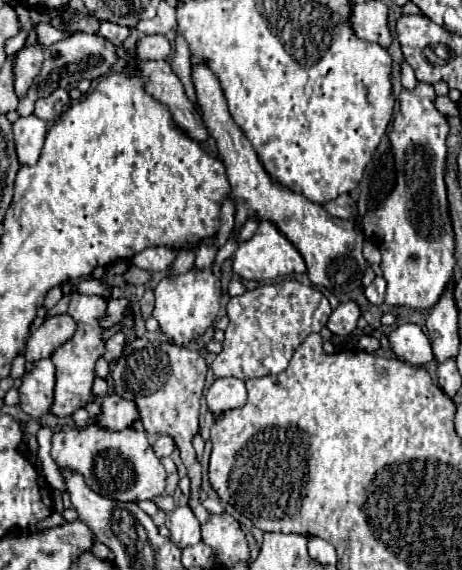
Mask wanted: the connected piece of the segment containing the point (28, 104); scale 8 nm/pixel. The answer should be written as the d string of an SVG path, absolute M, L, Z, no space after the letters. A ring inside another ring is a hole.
M73 33L71 37L67 39L61 39L49 47L45 47L45 61L43 61L43 69L41 73L37 75L33 87L29 89L29 95L25 99L19 101L19 107L17 107L17 113L21 117L27 117L33 113L33 107L35 107L35 101L39 97L47 97L49 93L53 93L57 87L69 87L69 85L75 85L79 83L81 79L99 79L103 75L107 75L111 71L111 67L119 61L119 55L117 55L117 45L113 45L111 41L107 41L105 37L101 35L89 35L89 33Z

